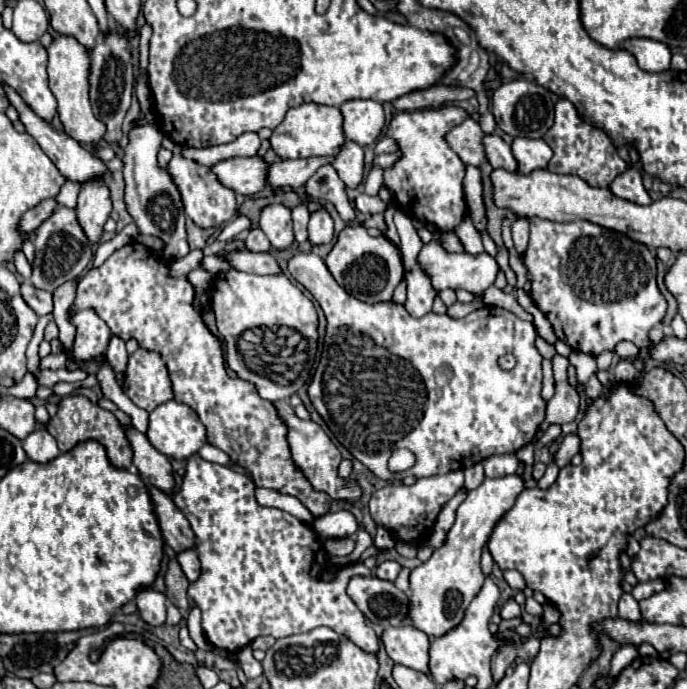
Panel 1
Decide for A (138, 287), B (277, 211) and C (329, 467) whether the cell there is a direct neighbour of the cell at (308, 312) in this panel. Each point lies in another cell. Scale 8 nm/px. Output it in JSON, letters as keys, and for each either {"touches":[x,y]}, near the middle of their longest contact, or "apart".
{"A":{"touches":[255,388]},"B":"apart","C":{"touches":[281,399]}}

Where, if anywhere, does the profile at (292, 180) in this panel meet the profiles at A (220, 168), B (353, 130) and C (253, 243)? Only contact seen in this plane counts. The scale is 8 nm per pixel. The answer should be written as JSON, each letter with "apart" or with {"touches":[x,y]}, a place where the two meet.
{"A":{"touches":[266,174]},"B":"apart","C":"apart"}

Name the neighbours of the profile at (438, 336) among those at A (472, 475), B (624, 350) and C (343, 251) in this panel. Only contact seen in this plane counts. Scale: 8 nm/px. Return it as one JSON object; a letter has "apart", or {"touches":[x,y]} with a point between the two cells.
{"A":{"touches":[472,465]},"B":"apart","C":{"touches":[346,290]}}

